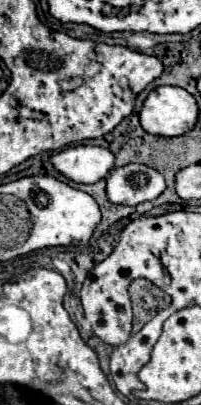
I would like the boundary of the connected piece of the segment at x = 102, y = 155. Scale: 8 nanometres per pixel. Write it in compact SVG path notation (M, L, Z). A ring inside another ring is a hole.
M69 146L51 154L53 168L65 178L81 184L93 184L109 174L115 156L99 146Z

